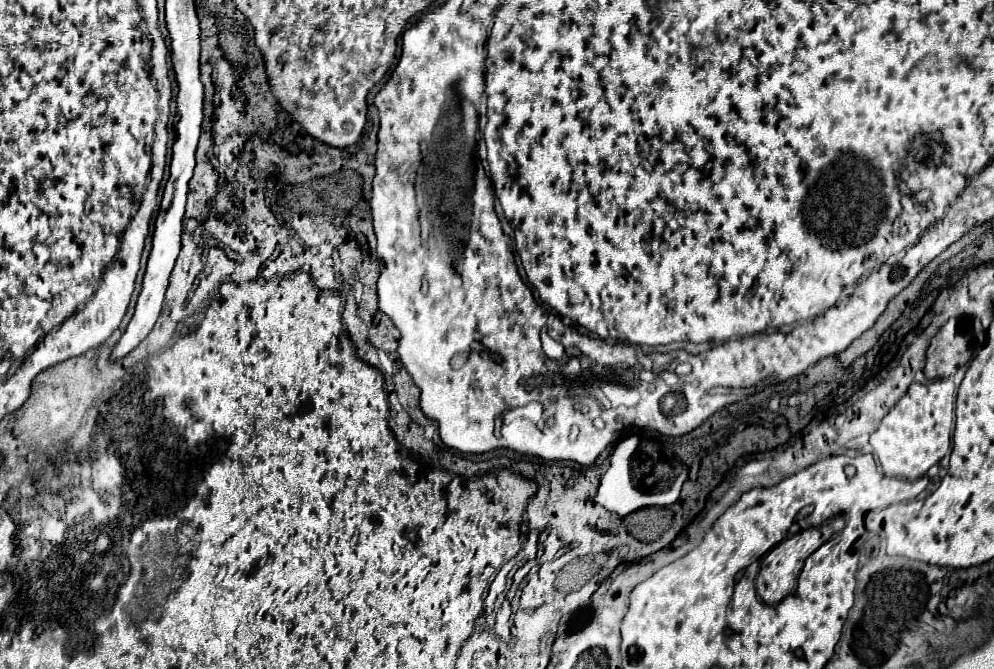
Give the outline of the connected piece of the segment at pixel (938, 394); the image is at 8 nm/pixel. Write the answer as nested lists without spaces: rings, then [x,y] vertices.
[[[951,378],[943,380],[931,380],[925,384],[911,384],[907,394],[891,408],[891,412],[883,418],[881,426],[871,434],[871,446],[875,450],[875,456],[881,462],[881,468],[887,476],[903,478],[903,480],[915,480],[927,474],[931,466],[935,466],[951,448],[951,436],[953,436],[955,420],[955,384]]]

